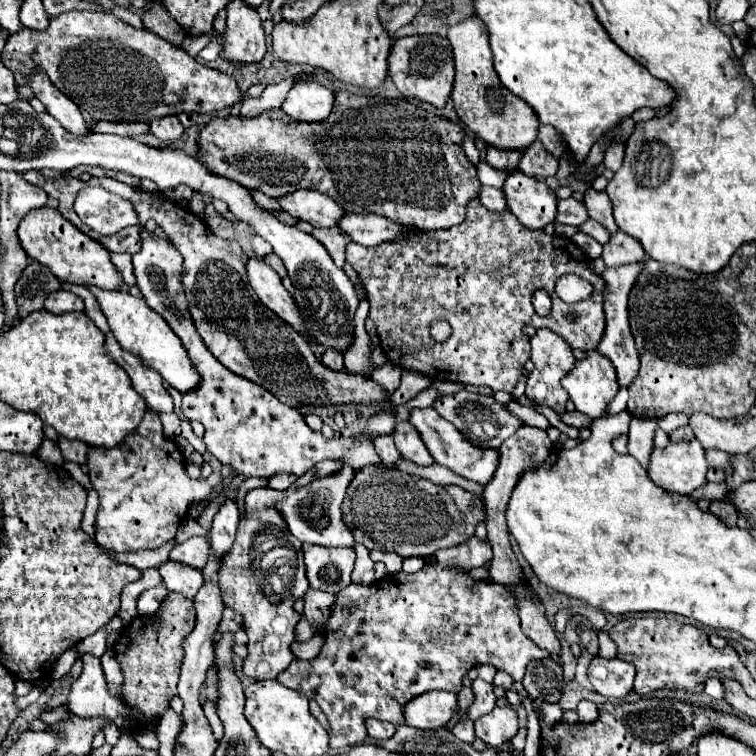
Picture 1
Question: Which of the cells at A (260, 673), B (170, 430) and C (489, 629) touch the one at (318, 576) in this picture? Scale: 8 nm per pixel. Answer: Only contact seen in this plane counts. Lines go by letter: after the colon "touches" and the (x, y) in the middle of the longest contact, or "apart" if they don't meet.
A: touches (304, 565)
B: apart
C: touches (343, 588)

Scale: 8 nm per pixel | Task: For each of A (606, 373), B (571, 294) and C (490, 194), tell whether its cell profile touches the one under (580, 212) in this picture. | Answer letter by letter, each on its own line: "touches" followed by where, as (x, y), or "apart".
A: apart
B: apart
C: apart

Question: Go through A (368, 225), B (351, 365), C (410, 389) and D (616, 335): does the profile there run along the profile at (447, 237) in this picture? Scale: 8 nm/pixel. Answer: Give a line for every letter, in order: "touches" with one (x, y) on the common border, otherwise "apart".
A: touches (383, 242)
B: touches (369, 307)
C: touches (420, 372)
D: touches (603, 311)

